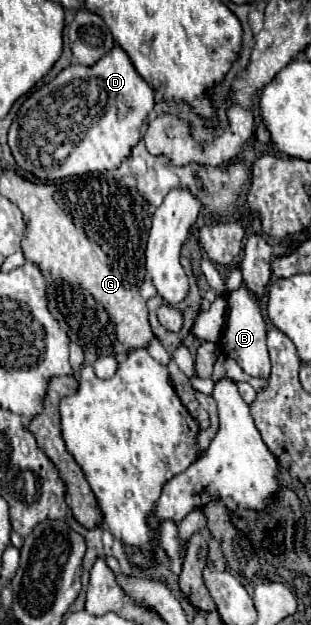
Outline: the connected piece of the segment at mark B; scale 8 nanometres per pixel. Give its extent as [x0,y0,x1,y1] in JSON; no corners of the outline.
[222,285,270,377]

